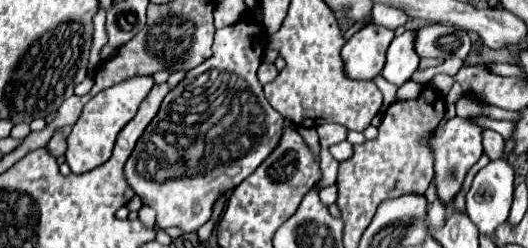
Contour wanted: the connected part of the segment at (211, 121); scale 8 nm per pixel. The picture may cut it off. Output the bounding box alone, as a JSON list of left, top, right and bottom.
[124,16,284,232]

